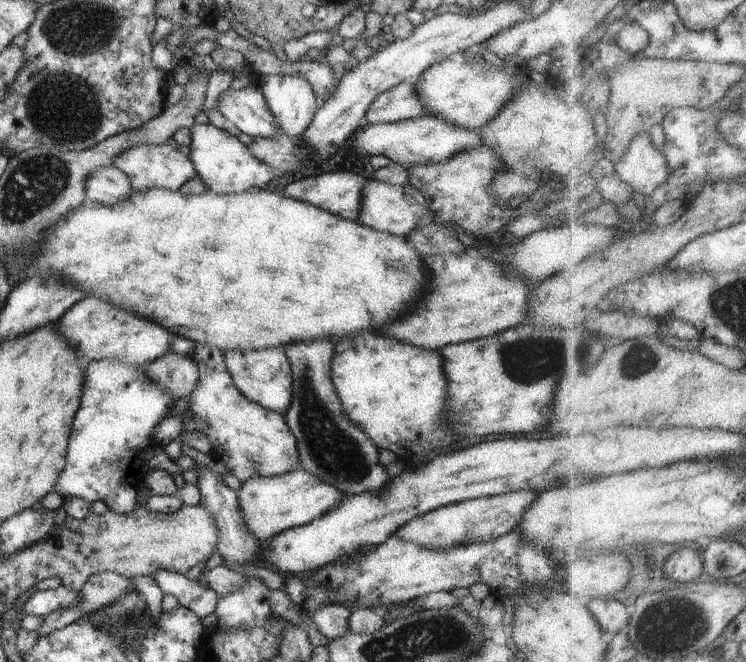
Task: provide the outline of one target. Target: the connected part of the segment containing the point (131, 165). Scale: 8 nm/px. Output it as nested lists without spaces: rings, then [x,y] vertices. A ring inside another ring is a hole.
[[[167,143],[134,145],[114,155],[111,164],[128,177],[134,191],[145,191],[149,188],[179,190],[184,183],[197,175],[190,157]]]

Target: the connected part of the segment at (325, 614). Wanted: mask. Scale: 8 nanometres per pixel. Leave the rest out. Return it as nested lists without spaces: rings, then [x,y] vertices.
[[[324,605],[313,612],[312,625],[329,641],[339,639],[349,630],[352,611],[342,605]]]

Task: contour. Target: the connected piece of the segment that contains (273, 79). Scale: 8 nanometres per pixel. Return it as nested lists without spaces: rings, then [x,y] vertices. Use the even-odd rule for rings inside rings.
[[[300,74],[266,75],[262,88],[275,123],[285,135],[302,135],[320,105],[312,85]]]

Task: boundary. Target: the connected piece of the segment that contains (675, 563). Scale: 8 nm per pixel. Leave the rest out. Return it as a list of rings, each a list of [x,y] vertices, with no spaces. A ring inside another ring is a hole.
[[[684,546],[673,552],[671,556],[672,558],[667,560],[664,573],[676,584],[698,580],[704,572],[707,572],[705,560],[702,560],[699,550],[692,550]]]

